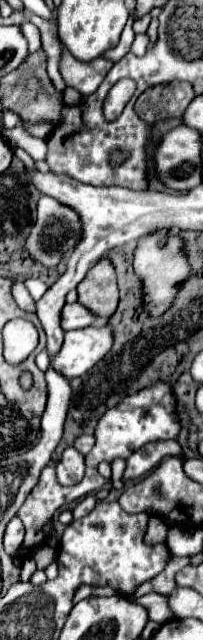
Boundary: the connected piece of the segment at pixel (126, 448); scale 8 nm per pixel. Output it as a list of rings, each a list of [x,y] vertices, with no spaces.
[[[160,380],[150,388],[138,390],[124,398],[124,402],[116,404],[112,410],[104,412],[94,428],[94,448],[86,456],[86,466],[98,466],[100,462],[112,464],[116,458],[128,458],[136,450],[140,450],[148,442],[158,440],[174,440],[180,434],[180,420],[176,414],[176,396],[170,382]]]

